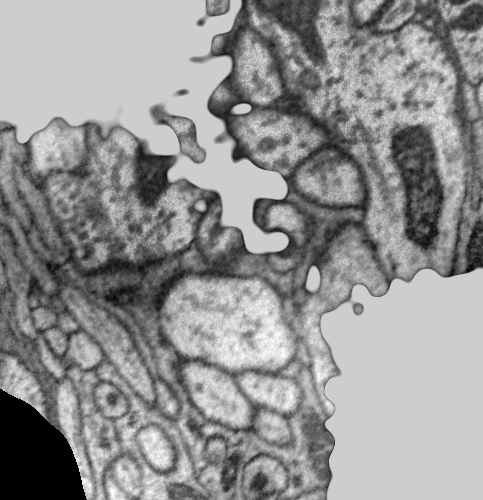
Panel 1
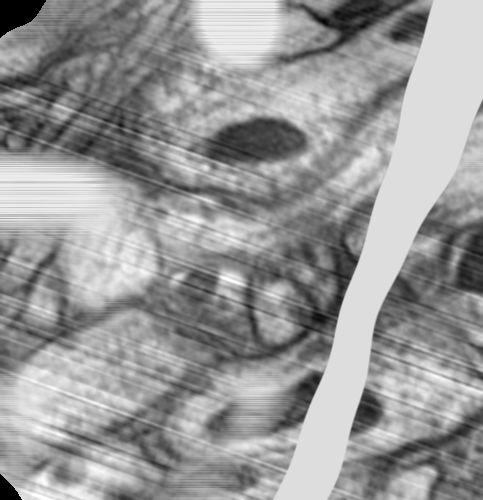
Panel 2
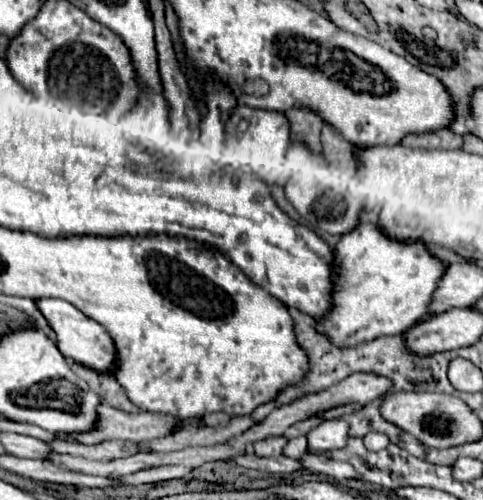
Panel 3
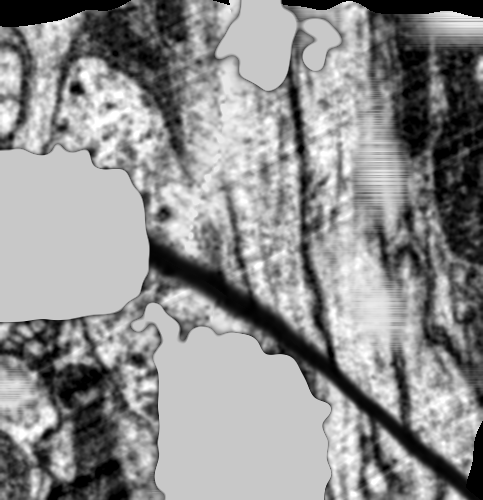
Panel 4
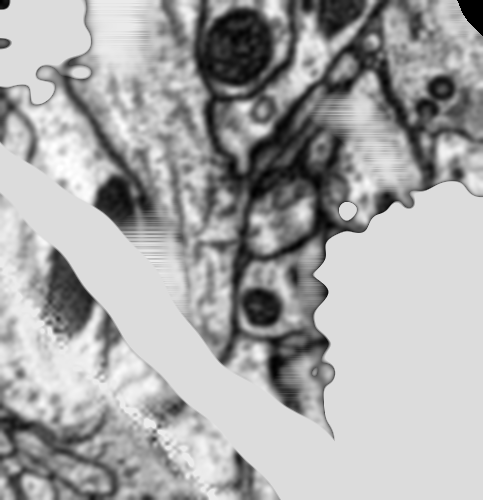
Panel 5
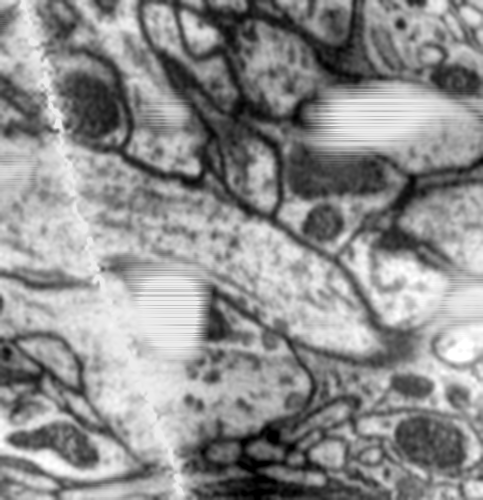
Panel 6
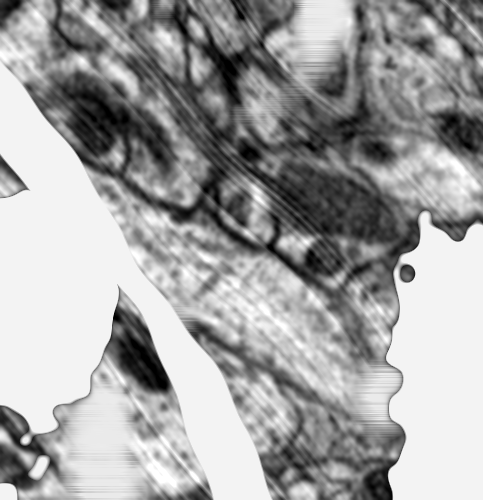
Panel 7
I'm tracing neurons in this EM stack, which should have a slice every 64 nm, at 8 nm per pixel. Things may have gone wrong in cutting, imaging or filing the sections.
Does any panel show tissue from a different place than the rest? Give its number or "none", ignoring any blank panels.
4

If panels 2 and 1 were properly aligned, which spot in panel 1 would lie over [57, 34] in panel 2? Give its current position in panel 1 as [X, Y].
[13, 353]

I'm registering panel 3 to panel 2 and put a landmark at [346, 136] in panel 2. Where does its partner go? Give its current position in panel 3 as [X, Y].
[111, 231]

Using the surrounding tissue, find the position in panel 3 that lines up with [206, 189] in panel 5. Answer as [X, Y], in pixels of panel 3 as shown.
[204, 191]

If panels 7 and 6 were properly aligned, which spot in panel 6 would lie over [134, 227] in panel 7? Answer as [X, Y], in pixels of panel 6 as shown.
[146, 199]

